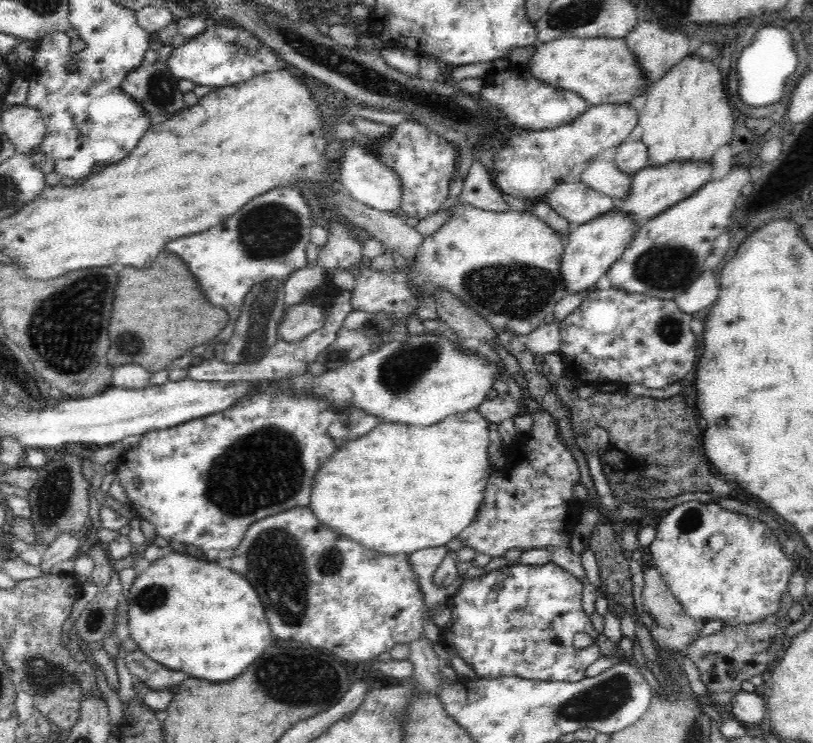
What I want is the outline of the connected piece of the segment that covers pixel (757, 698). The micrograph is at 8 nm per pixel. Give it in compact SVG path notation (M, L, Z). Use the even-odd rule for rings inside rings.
M740 689L732 695L728 709L731 715L744 725L760 724L766 710L766 699L754 692Z

